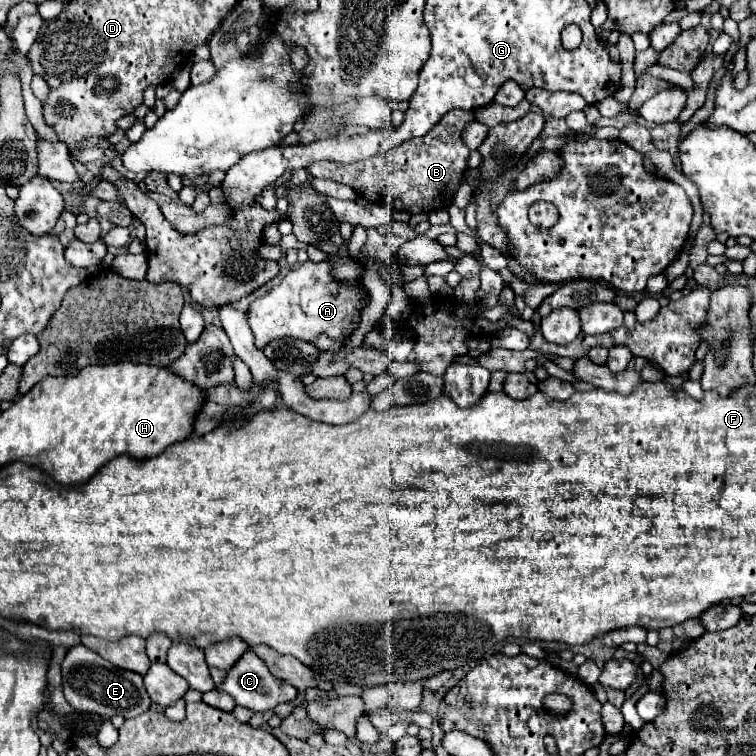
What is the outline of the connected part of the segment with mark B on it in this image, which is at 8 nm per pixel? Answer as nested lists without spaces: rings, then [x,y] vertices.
[[[454,110],[434,124],[434,128],[420,138],[404,140],[388,152],[378,152],[360,162],[342,164],[332,160],[312,162],[308,174],[314,178],[330,178],[356,190],[356,194],[368,202],[384,204],[400,212],[422,214],[444,210],[452,204],[454,194],[462,186],[468,172],[468,146],[462,140],[462,132],[474,122],[474,112]]]

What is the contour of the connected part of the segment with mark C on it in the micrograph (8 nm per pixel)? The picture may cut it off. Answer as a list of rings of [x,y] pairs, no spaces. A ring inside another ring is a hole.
[[[250,650],[244,652],[242,658],[226,672],[224,682],[220,686],[216,686],[216,690],[230,694],[238,706],[244,706],[252,712],[268,712],[268,710],[274,710],[278,704],[292,702],[296,698],[296,688],[292,684],[288,684],[286,680],[280,680],[280,678],[272,676],[272,682],[270,682],[270,670]]]

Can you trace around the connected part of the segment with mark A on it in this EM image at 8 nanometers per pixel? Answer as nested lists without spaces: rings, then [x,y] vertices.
[[[330,260],[324,262],[304,262],[296,270],[290,270],[284,280],[274,286],[268,294],[254,300],[246,312],[248,326],[256,338],[256,348],[264,348],[268,342],[284,336],[302,338],[314,342],[316,336],[328,334],[330,338],[342,340],[344,328],[350,328],[350,322],[360,320],[360,310],[368,302],[366,288],[358,282],[338,284],[330,276]]]

